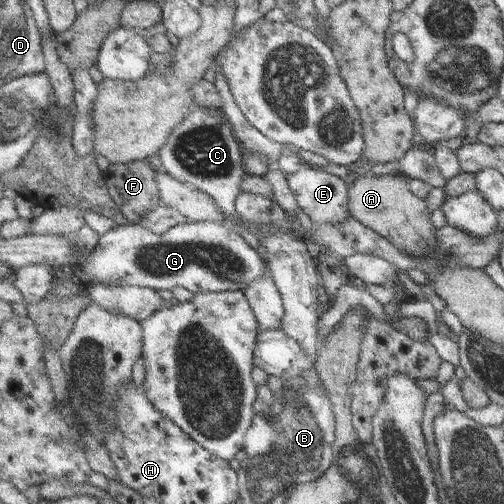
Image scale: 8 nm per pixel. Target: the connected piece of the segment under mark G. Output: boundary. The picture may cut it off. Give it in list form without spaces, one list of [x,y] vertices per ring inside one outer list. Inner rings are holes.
[[[189,222],[177,226],[165,233],[155,233],[142,225],[119,225],[111,232],[99,237],[99,242],[93,248],[93,256],[89,262],[78,271],[86,286],[93,284],[121,284],[131,287],[156,289],[161,292],[183,287],[194,296],[206,293],[225,293],[228,291],[244,291],[250,284],[264,275],[267,262],[260,255],[245,244],[239,231],[227,229],[218,223]]]

